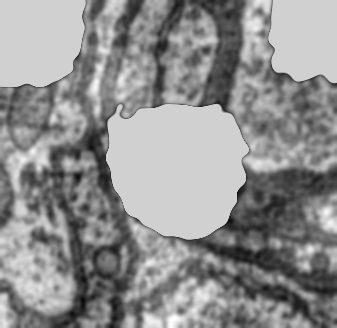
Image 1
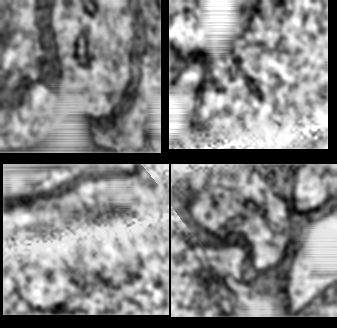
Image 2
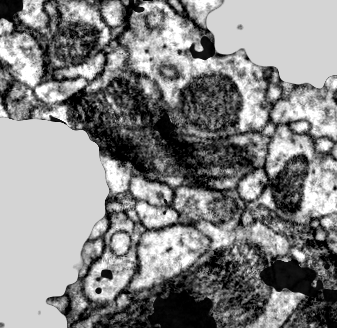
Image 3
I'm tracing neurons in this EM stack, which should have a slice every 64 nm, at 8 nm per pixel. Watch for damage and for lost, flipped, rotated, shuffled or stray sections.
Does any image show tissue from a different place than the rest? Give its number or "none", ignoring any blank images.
3

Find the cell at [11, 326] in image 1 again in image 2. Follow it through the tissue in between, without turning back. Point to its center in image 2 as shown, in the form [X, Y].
[317, 182]

